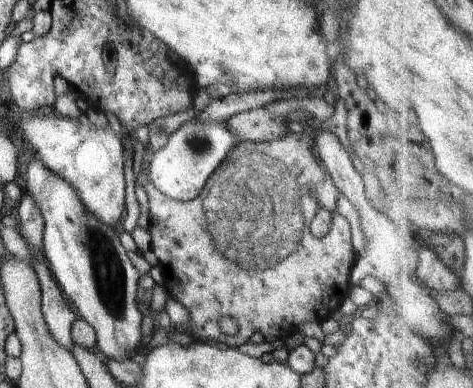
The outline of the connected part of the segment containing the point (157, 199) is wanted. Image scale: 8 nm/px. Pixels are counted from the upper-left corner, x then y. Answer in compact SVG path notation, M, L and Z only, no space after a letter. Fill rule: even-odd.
M287 131L284 137L276 138L272 141L263 143L243 142L236 143L230 152L224 157L222 164L208 177L200 196L186 202L177 201L160 192L158 188L150 182L142 178L145 191L148 195L149 206L149 231L151 232L151 248L150 250L157 256L159 266L162 270L164 278L164 289L169 298L173 298L176 302L180 302L186 310L188 310L188 322L175 325L171 323L169 329L163 327L156 329L153 335L150 335L148 340L148 348L158 348L166 343L175 343L170 339L168 332L185 332L192 340L196 342L204 342L208 344L219 345L223 347L236 348L250 341L250 336L255 333L260 333L264 338L270 336L281 337L285 340L291 336L303 322L318 321L322 322L328 319L336 310L339 309L339 304L342 300L348 297L348 291L351 288L349 278L353 264L357 260L357 255L352 249L350 223L343 215L336 211L336 201L338 200L339 190L334 184L331 174L316 160L314 156L315 142L306 133L292 133ZM312 184L314 188L314 196L305 194L305 187ZM319 209L328 210L332 214L332 221L328 234L322 238L312 235L309 231L310 220L315 216ZM224 318L232 318L238 324L238 332L234 336L227 336L222 333L219 325L220 320Z

